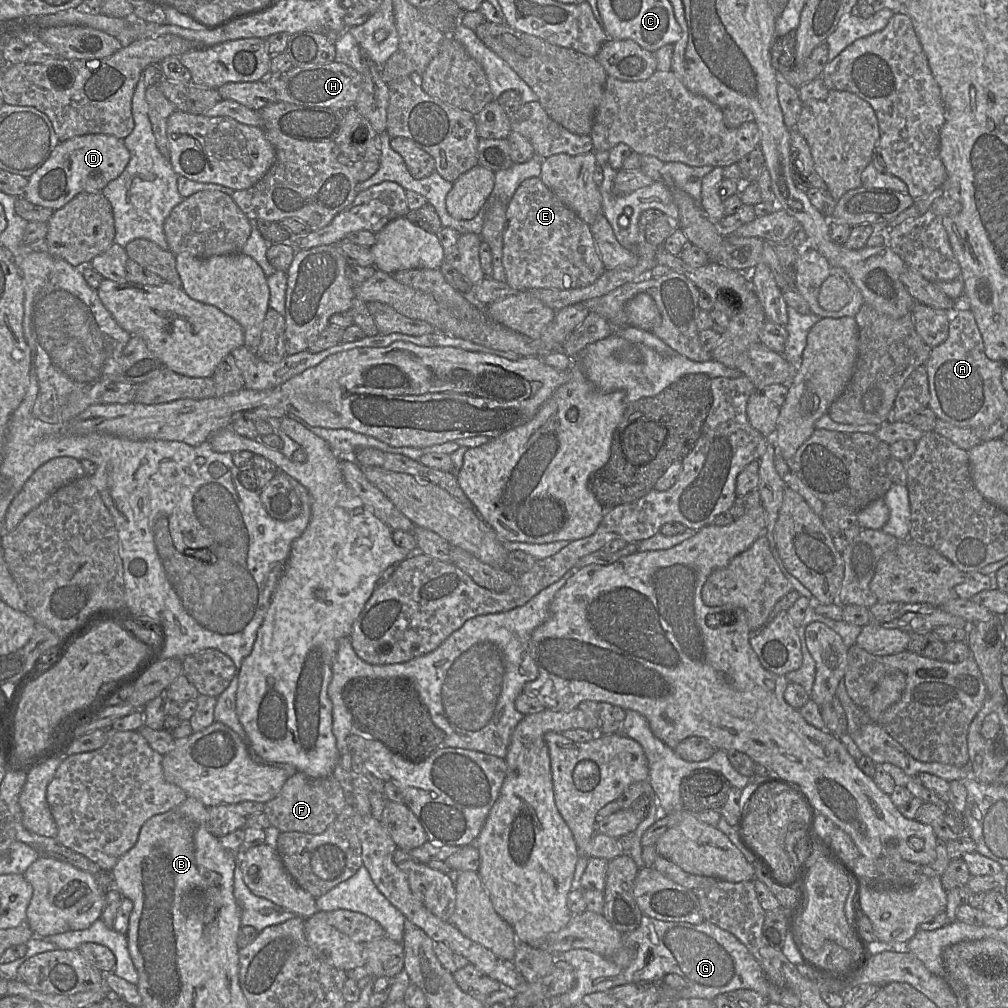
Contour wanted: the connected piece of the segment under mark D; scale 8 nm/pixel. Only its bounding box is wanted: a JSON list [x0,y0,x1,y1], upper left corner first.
[23,134,130,211]

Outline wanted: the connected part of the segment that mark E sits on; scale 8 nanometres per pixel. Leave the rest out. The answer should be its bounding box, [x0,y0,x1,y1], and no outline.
[502,177,605,292]

